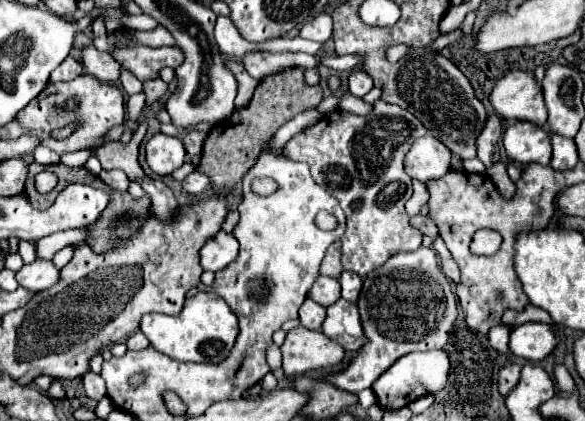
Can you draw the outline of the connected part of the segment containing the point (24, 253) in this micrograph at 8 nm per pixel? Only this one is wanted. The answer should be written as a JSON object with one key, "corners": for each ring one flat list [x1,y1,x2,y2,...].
{"corners":[[21,240,18,245,18,252,24,264,30,264,36,259,35,248,32,242]]}

